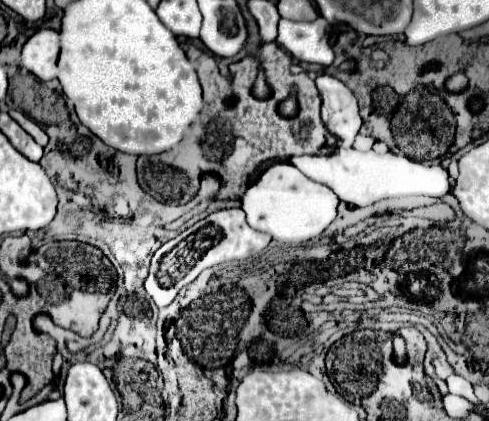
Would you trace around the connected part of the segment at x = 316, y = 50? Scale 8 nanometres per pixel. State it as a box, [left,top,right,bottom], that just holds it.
[277,17,335,67]

